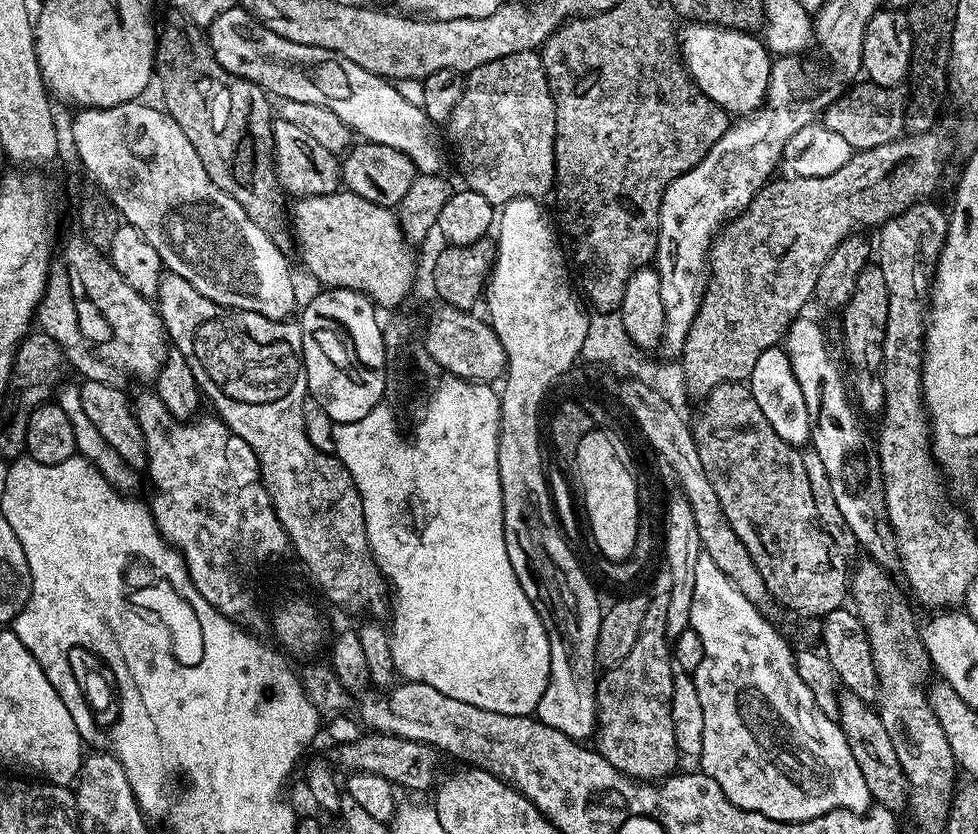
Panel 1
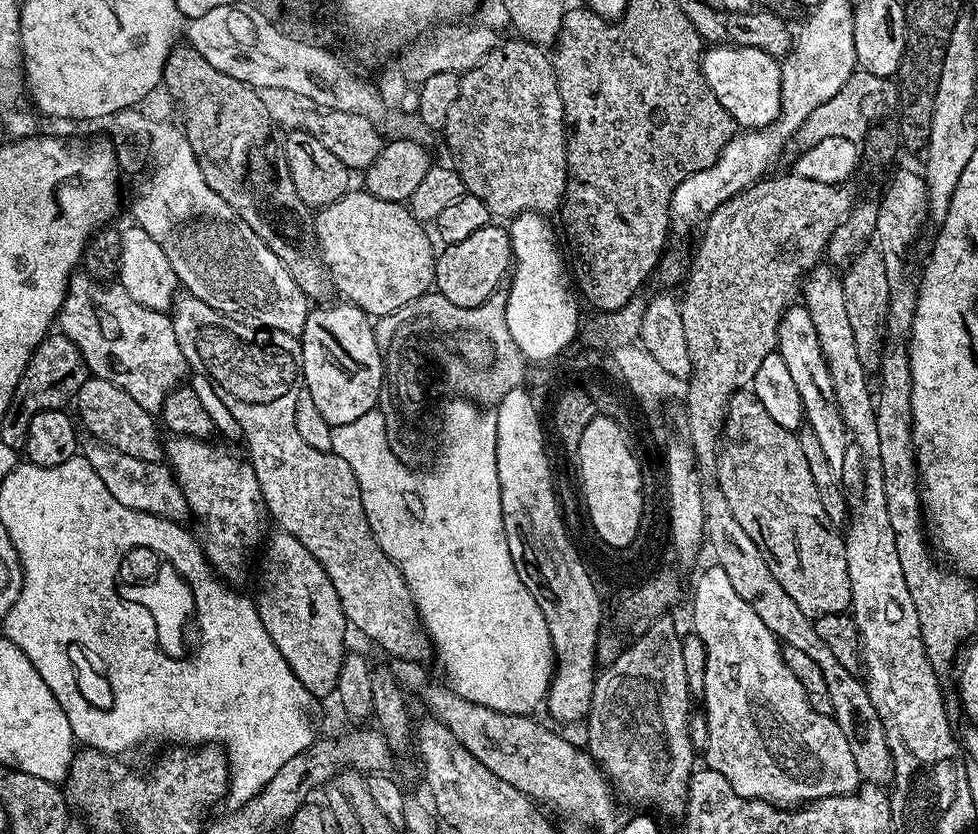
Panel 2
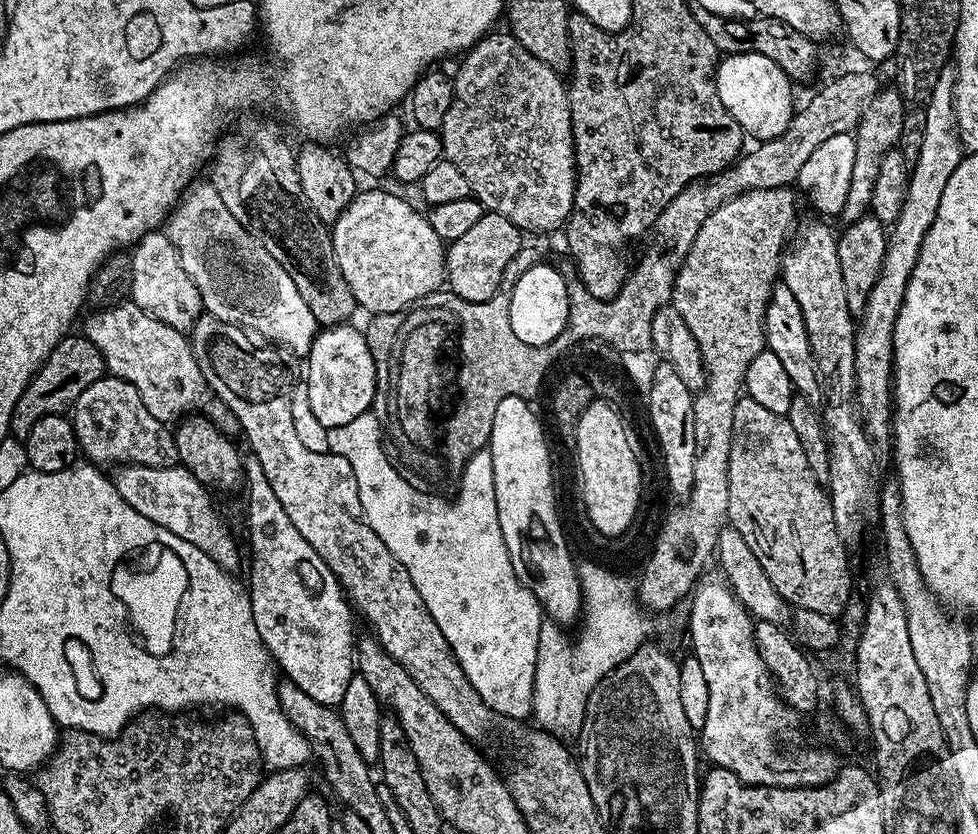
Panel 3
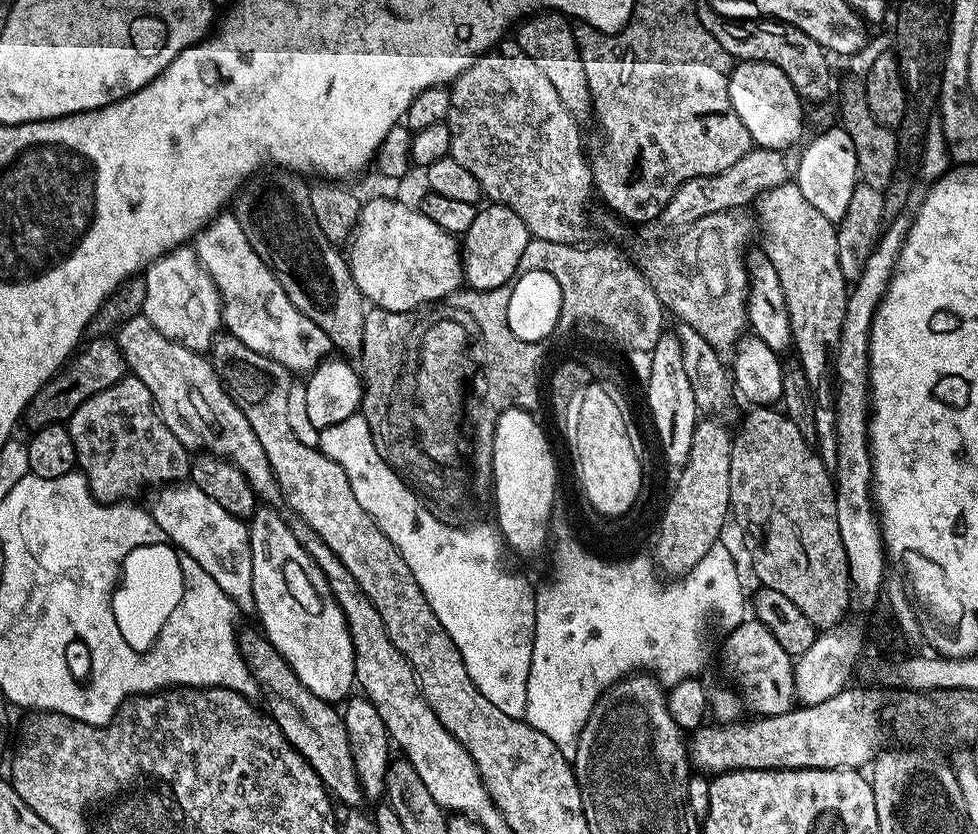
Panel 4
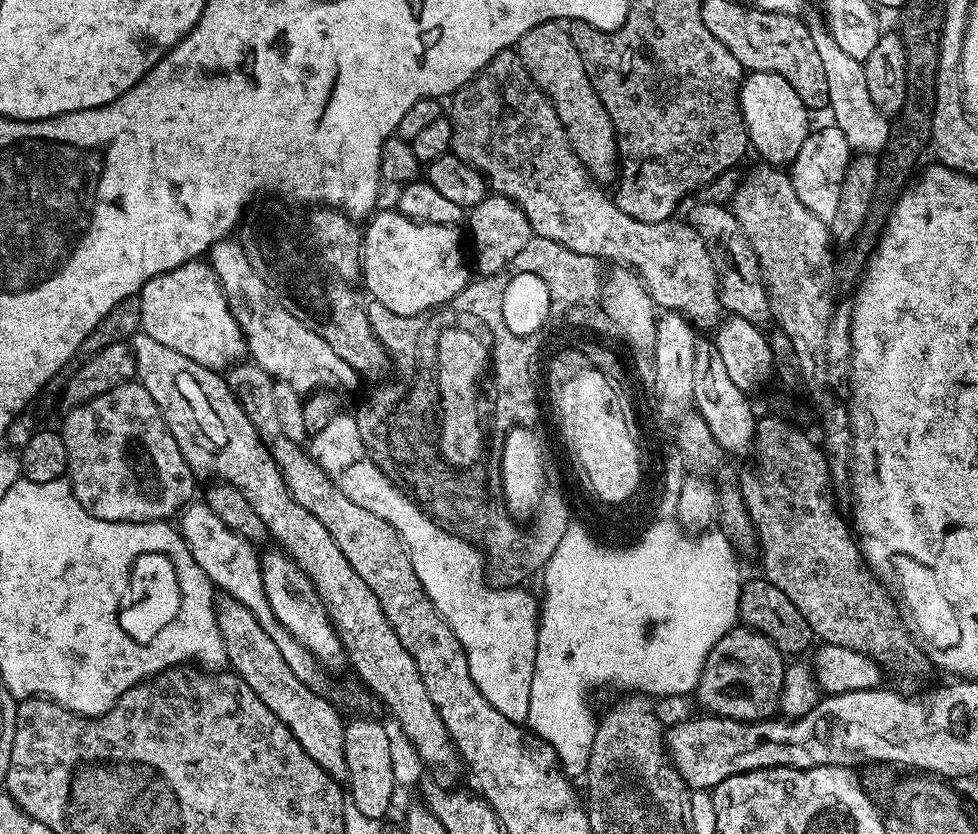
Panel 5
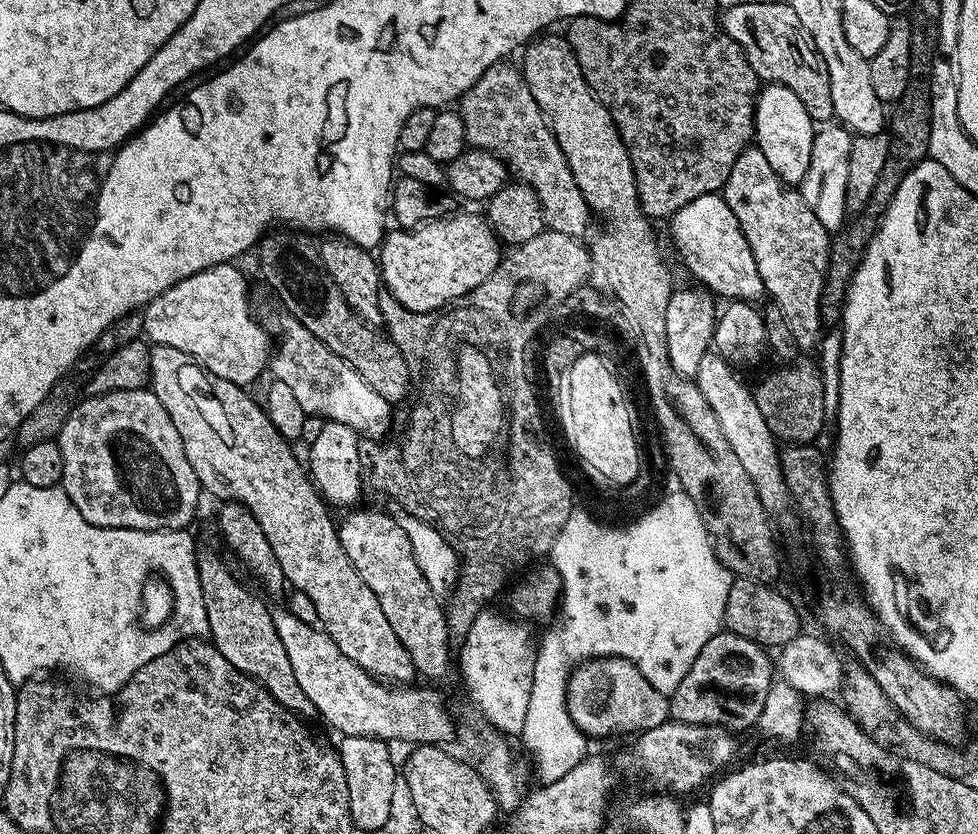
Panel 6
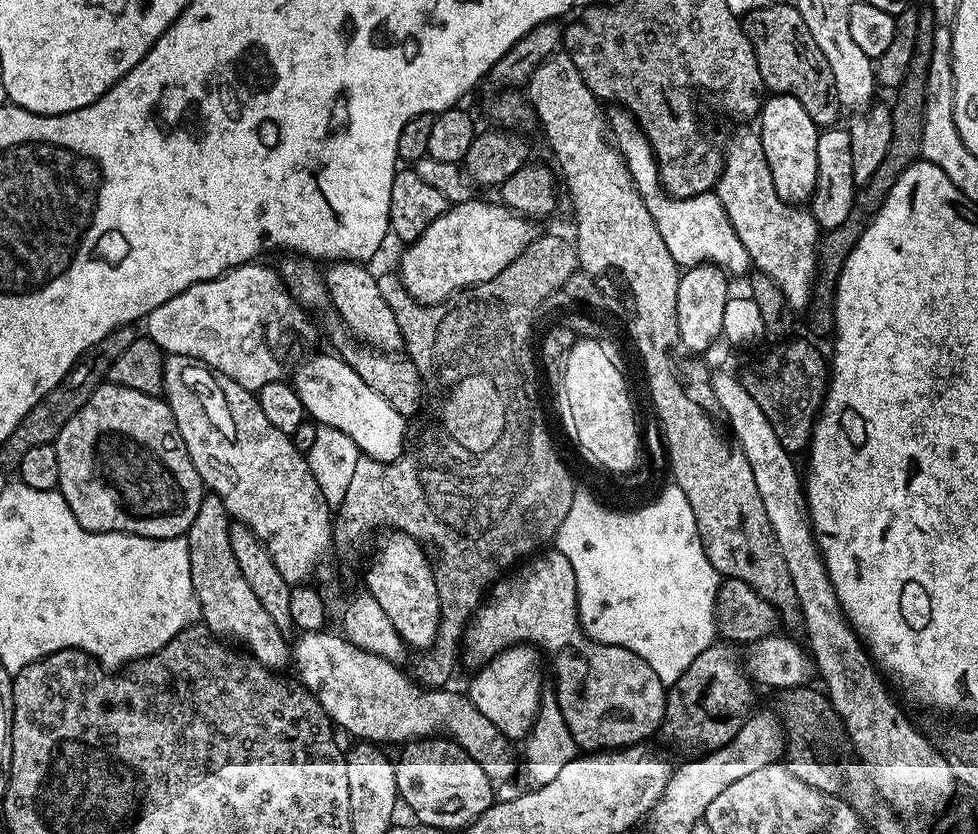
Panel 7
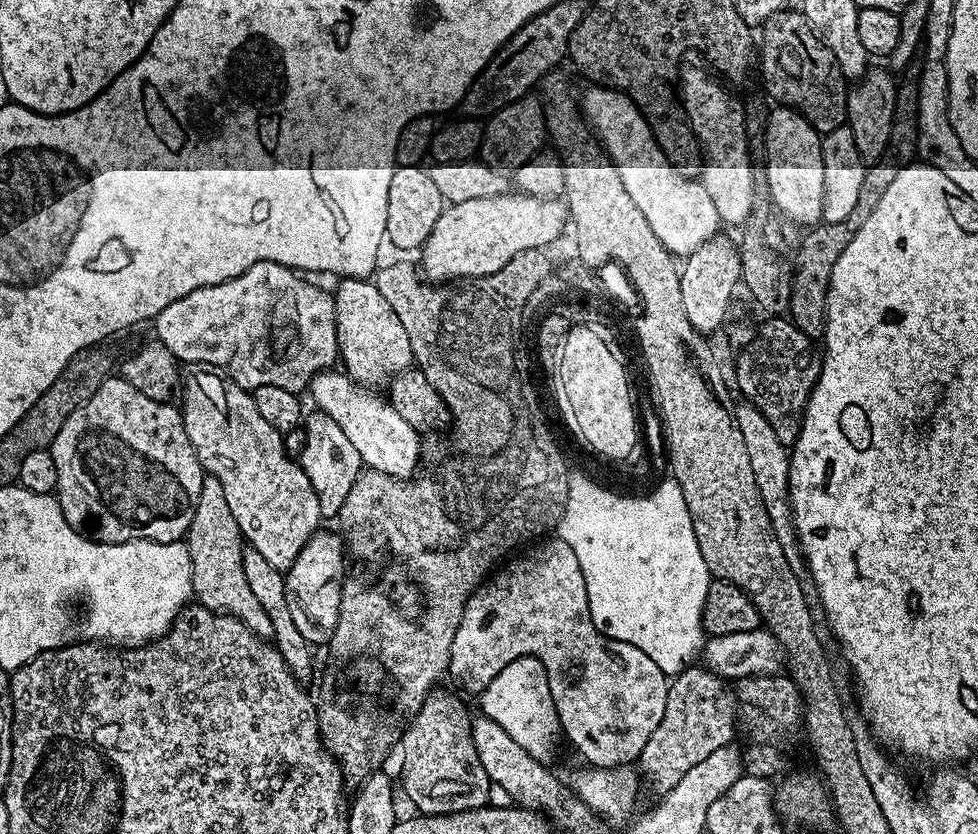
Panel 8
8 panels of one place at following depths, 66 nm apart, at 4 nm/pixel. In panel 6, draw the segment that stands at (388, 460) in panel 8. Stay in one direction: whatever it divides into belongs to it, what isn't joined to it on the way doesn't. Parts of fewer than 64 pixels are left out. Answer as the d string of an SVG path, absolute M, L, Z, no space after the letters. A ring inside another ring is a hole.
M281 315L276 324L280 335L280 345L275 345L270 356L270 372L275 379L286 382L302 410L310 416L327 418L331 423L350 426L364 438L380 438L389 431L393 423L393 405L389 404L378 390L366 386L366 378L358 374L334 350L330 350L306 326L302 326L293 316ZM389 423L389 424L388 424ZM388 428L388 429L387 429ZM386 431L384 434L383 432ZM381 435L381 436L380 436Z

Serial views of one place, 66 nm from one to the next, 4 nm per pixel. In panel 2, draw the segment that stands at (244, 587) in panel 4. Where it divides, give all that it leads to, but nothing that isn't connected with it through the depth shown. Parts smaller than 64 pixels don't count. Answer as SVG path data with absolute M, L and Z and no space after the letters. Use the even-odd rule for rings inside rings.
M88 438L85 444L83 441L82 455L90 462L90 466L94 466L94 474L102 478L106 490L110 490L110 494L114 494L114 498L118 498L122 506L130 506L130 510L154 514L164 520L177 522L183 521L183 516L189 515L184 491L167 463L139 460L130 454L122 454L122 450L95 438Z

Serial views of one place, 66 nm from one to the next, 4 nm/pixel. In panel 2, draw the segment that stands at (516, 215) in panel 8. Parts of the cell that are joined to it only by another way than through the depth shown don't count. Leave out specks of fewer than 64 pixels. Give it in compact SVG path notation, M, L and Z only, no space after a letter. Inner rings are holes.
M349 190L333 204L319 209L314 216L314 235L320 259L328 269L333 289L341 292L347 303L358 306L370 318L388 316L399 308L419 300L433 287L436 278L437 253L432 252L433 237L424 233L425 225L415 220L403 203L374 198L367 190Z

